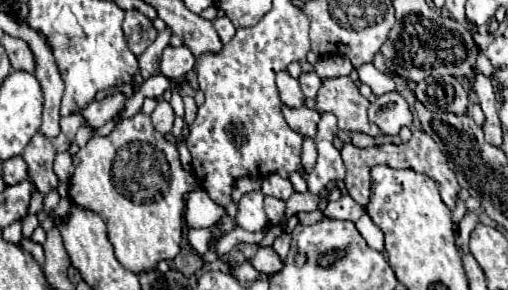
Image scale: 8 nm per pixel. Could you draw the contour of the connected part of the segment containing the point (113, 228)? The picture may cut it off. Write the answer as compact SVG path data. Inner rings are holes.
M138 113L132 119L118 123L110 135L90 139L82 149L78 149L72 159L76 171L70 179L70 197L76 205L100 213L108 227L108 239L116 249L116 259L126 269L130 269L132 273L142 273L154 269L158 261L174 259L178 255L182 241L182 213L186 207L186 195L198 189L200 183L192 173L182 169L176 147L152 127L148 115ZM114 185L124 185L124 195Z

